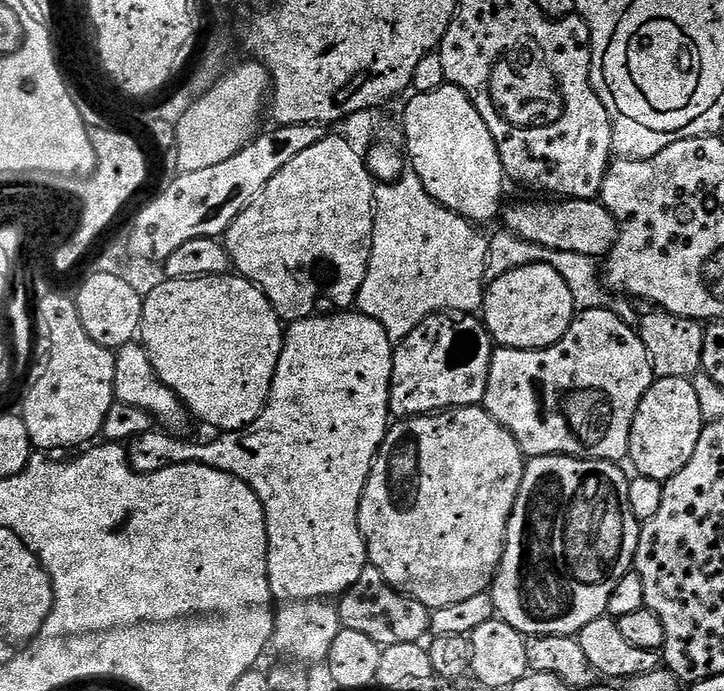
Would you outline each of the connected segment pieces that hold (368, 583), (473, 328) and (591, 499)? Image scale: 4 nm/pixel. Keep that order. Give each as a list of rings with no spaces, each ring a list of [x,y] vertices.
[[[367,567],[362,570],[362,574],[358,577],[358,582],[354,582],[354,586],[350,586],[344,591],[344,595],[338,601],[340,610],[340,627],[346,630],[355,630],[366,634],[366,638],[370,638],[373,642],[378,642],[381,649],[390,646],[402,646],[402,642],[421,643],[429,635],[432,626],[432,613],[422,602],[411,600],[410,597],[399,592],[398,589],[390,582],[386,582],[386,578],[382,578],[382,570],[374,567]]]
[[[440,312],[426,318],[395,345],[392,354],[392,385],[388,391],[389,413],[396,418],[411,418],[447,412],[450,408],[475,408],[483,405],[493,351],[492,335],[479,315]]]
[[[533,456],[524,465],[522,486],[518,490],[518,498],[514,502],[514,510],[508,519],[508,533],[504,539],[504,553],[500,559],[500,567],[496,570],[496,578],[490,585],[490,595],[496,614],[514,630],[525,638],[530,636],[576,636],[582,626],[594,622],[608,611],[610,594],[614,594],[614,586],[627,574],[633,571],[641,521],[634,518],[628,509],[629,473],[624,473],[619,463],[610,460],[579,460],[573,456]]]

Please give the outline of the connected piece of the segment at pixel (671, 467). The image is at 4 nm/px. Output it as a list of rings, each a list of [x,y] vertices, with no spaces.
[[[689,377],[653,379],[650,390],[646,390],[642,402],[638,402],[638,410],[630,426],[628,460],[636,467],[635,475],[654,478],[661,482],[674,478],[674,474],[678,474],[678,470],[682,470],[682,466],[686,466],[686,462],[690,462],[690,457],[694,455],[705,423],[702,409],[698,407],[698,394],[694,394],[694,386]]]

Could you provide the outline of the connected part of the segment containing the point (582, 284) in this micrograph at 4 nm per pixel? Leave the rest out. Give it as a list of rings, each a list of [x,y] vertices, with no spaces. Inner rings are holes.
[[[499,231],[488,236],[485,281],[491,282],[502,278],[502,274],[510,274],[510,270],[515,268],[543,262],[554,270],[558,270],[558,274],[562,274],[562,282],[566,282],[566,286],[570,286],[570,294],[574,294],[577,309],[609,307],[609,293],[602,283],[597,261],[593,257],[574,254],[573,252],[555,252],[549,248],[542,247],[540,244],[526,242],[526,238],[518,238],[513,232]]]

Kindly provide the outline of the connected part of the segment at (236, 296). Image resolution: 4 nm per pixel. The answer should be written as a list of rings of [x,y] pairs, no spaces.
[[[239,274],[203,276],[193,280],[165,279],[163,283],[158,285],[152,293],[147,293],[144,296],[144,309],[142,310],[142,322],[140,323],[140,335],[138,337],[139,343],[143,344],[160,381],[166,386],[170,386],[173,394],[180,399],[180,403],[195,419],[197,416],[202,423],[209,424],[212,428],[217,428],[215,431],[220,434],[225,432],[243,432],[244,429],[250,427],[256,421],[258,414],[262,414],[262,410],[268,405],[270,386],[274,382],[274,370],[278,366],[278,358],[282,354],[286,331],[280,315],[272,309],[272,304],[260,293],[259,288]]]

